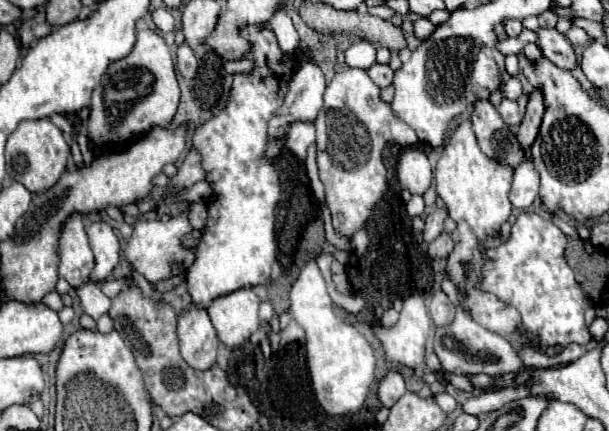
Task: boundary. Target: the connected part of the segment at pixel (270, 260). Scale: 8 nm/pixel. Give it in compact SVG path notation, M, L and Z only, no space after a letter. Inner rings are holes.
M254 24L254 26L244 26L240 34L250 42L250 50L246 52L246 58L254 62L254 68L248 74L234 74L232 78L232 88L230 88L230 98L224 110L198 126L192 134L192 148L196 148L202 156L202 168L206 172L206 182L212 186L212 196L208 198L208 220L206 228L202 234L202 240L198 244L196 260L188 268L186 282L188 282L188 292L192 296L194 306L206 308L210 302L218 296L224 296L228 292L234 292L244 286L256 286L256 284L266 284L270 280L270 270L276 260L276 206L280 202L280 166L276 164L274 158L268 158L268 144L272 142L268 134L268 122L272 116L276 116L276 108L284 104L284 96L288 94L288 84L292 76L296 74L296 68L300 64L312 62L312 52L304 50L298 46L294 52L284 52L278 46L278 38L274 30L268 24Z

